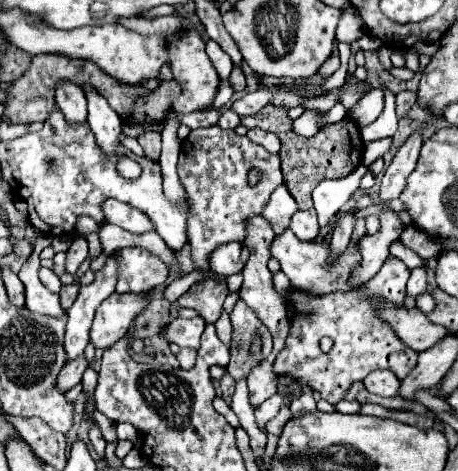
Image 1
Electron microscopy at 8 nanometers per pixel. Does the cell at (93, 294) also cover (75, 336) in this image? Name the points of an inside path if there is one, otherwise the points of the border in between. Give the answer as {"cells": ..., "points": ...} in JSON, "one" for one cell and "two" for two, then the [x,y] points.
{"cells":"one","points":[[89,315]]}

